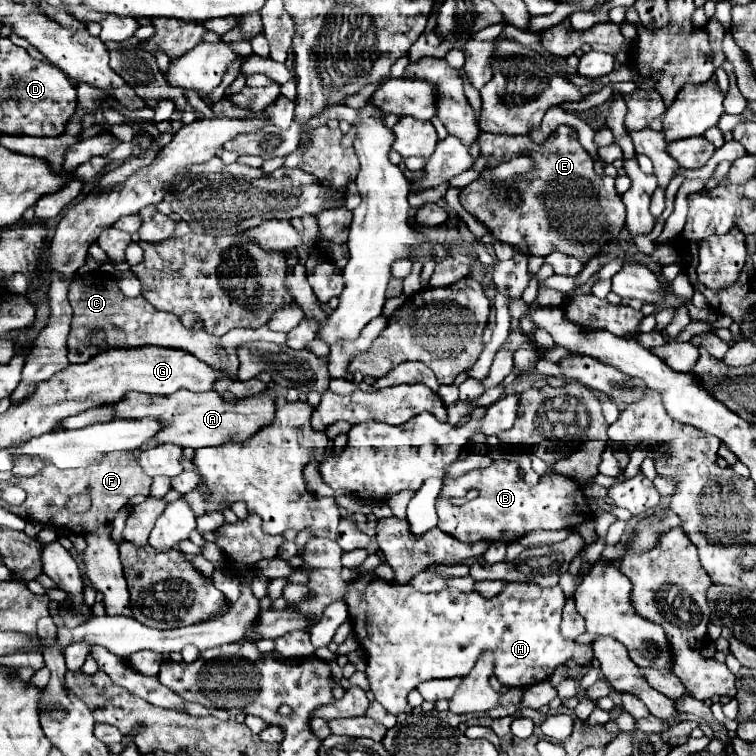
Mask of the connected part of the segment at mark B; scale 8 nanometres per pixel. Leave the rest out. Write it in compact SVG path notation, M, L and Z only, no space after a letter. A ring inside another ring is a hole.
M492 463L486 469L472 469L460 477L444 477L440 495L436 499L436 511L438 511L438 529L464 541L464 543L486 541L486 543L506 543L506 545L524 537L528 531L574 529L590 517L590 509L588 509L588 503L582 495L582 489L572 479L568 479L564 475L546 475L538 481L538 485L532 487L532 485L526 485L524 479L518 477L518 467L514 463ZM466 487L478 489L480 495L474 501L468 501L460 507L450 505L450 489L466 489Z

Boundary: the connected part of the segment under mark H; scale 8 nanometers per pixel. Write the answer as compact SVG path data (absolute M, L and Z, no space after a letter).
M314 537L304 549L298 553L302 559L300 569L308 573L306 587L310 589L308 597L300 603L288 603L288 609L300 611L308 617L310 631L324 615L324 607L334 601L344 601L352 629L356 633L356 641L360 649L366 653L366 679L370 683L370 691L376 701L390 713L398 715L406 711L406 695L418 687L422 681L430 679L446 679L446 677L464 677L470 673L472 665L484 651L492 651L496 655L496 677L506 687L530 687L534 683L546 681L554 669L566 663L570 657L578 663L586 665L592 659L590 645L576 645L572 639L564 639L560 635L560 619L566 597L562 589L556 587L538 587L534 583L506 583L504 591L496 597L482 597L476 591L462 593L458 589L444 589L438 593L422 593L410 585L400 585L394 581L386 581L382 577L374 577L370 573L360 573L354 581L344 581L342 571L342 549L332 539Z

